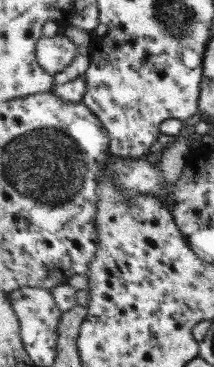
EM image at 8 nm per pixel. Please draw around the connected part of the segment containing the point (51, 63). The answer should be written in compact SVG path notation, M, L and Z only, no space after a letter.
M61 34L55 37L41 36L40 43L36 47L36 54L45 71L57 75L67 65L73 63L73 59L78 53L77 45L69 37Z

